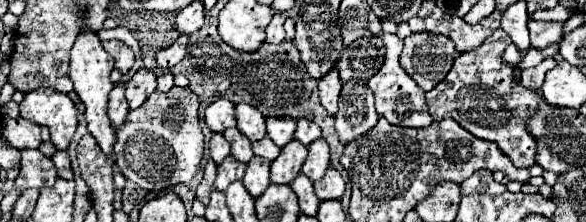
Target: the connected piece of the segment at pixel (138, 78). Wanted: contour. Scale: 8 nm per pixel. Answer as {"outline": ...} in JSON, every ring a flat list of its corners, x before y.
{"outline":[[139,69,125,85,125,99,131,109,143,105,143,101,157,89,157,75,151,69]]}

